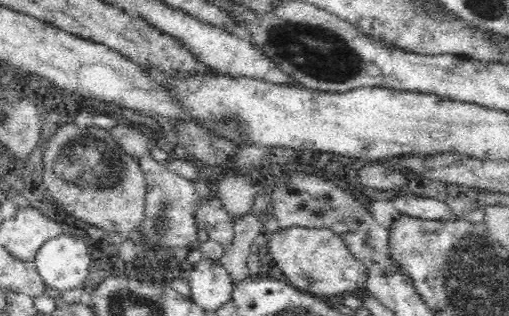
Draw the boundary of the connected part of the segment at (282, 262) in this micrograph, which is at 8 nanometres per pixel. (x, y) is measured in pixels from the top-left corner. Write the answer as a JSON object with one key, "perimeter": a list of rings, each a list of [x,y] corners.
{"perimeter":[[[294,227],[277,230],[272,233],[272,237],[268,241],[267,246],[275,265],[280,269],[279,277],[297,289],[300,289],[302,292],[315,297],[321,297],[327,295],[342,295],[345,292],[353,292],[365,287],[369,269],[349,251],[342,237],[337,235],[332,229]]]}

